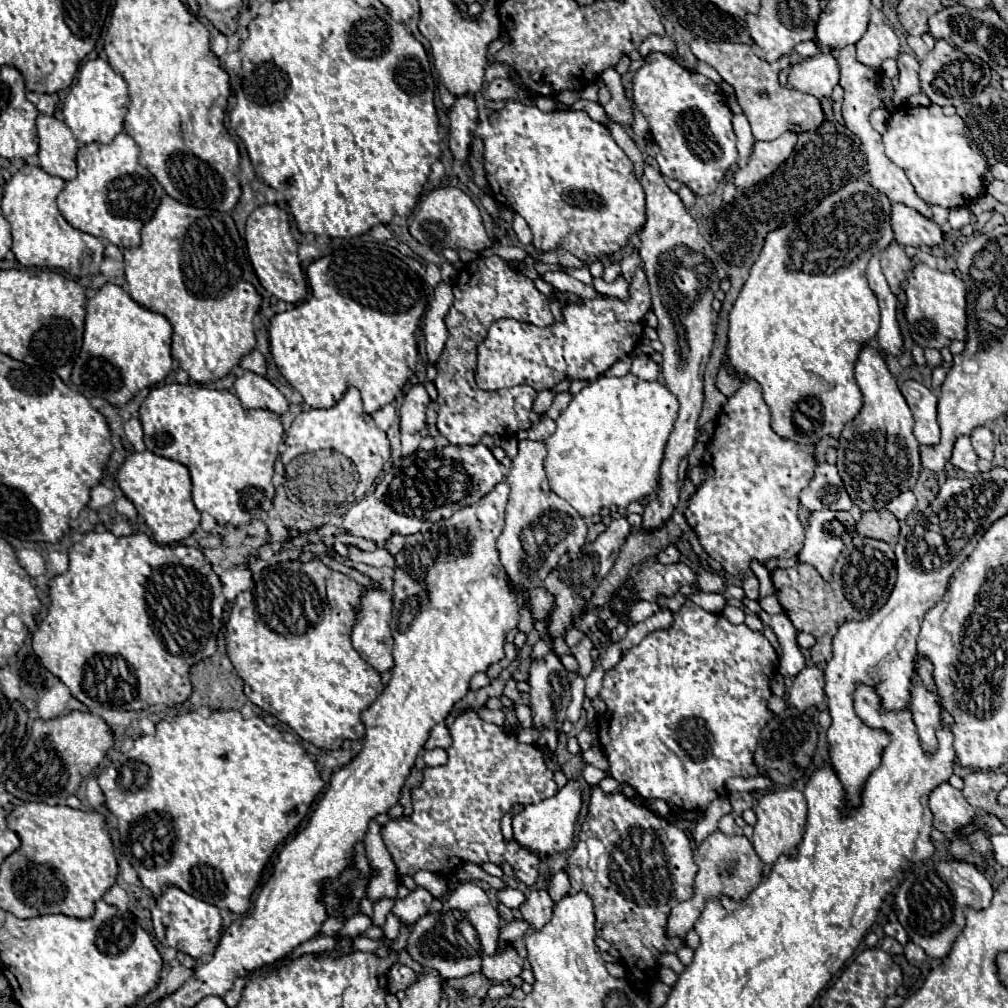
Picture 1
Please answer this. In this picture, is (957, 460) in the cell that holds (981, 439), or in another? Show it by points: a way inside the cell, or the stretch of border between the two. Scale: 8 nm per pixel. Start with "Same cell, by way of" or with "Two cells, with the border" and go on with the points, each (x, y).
Two cells, with the border (970, 435), (971, 444), (973, 445), (973, 448), (975, 449), (976, 455), (978, 456), (980, 462)

